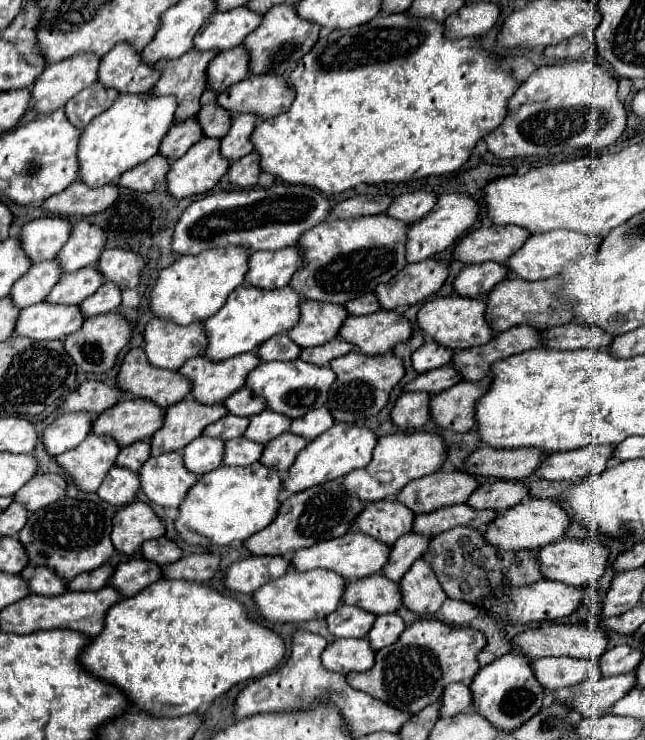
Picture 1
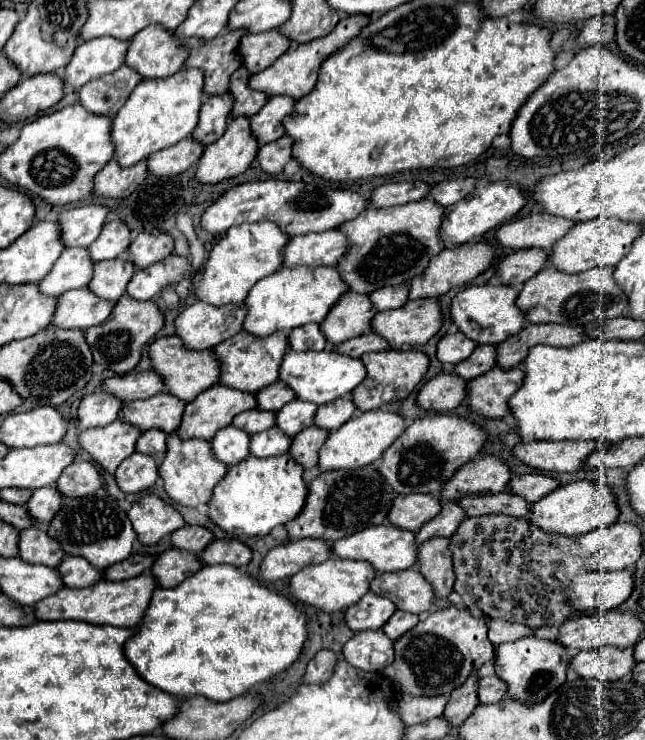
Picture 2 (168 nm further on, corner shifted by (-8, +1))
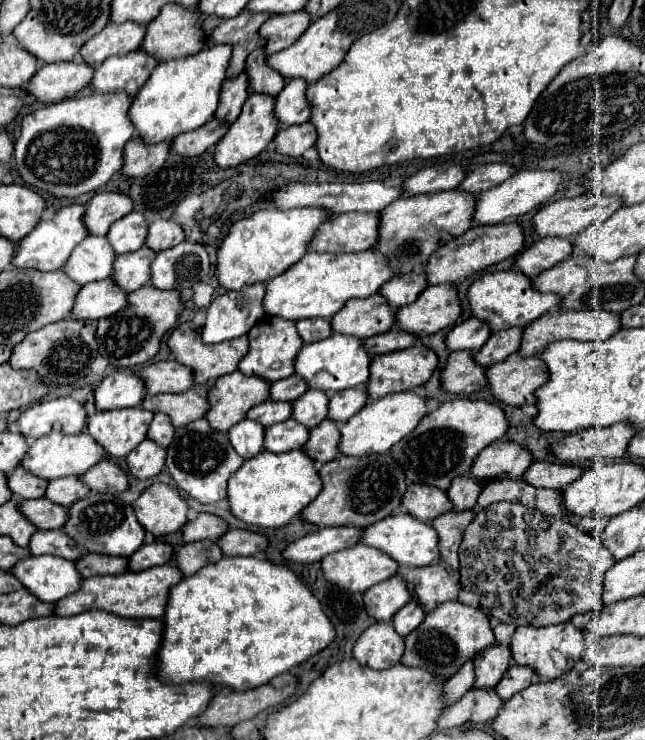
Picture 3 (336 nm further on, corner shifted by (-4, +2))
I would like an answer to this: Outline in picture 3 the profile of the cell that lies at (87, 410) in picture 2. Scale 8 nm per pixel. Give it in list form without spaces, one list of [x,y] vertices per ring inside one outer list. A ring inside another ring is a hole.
[[[116,369],[104,377],[94,393],[96,409],[124,409],[138,407],[146,397],[146,385],[138,371]]]

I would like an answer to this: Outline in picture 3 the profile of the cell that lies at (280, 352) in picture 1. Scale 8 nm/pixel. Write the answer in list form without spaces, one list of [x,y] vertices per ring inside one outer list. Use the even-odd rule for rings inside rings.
[[[310,319],[310,321],[298,321],[296,323],[300,337],[306,343],[314,343],[314,341],[322,341],[326,337],[332,335],[332,325],[328,319]]]

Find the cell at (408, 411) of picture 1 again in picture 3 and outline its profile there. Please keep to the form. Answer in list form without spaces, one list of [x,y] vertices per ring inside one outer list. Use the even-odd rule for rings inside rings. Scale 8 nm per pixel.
[[[454,351],[454,353],[450,353],[448,365],[442,371],[442,389],[444,391],[456,393],[456,395],[470,395],[470,393],[474,393],[474,391],[478,391],[486,385],[488,385],[486,369],[480,363],[474,361],[474,351]]]

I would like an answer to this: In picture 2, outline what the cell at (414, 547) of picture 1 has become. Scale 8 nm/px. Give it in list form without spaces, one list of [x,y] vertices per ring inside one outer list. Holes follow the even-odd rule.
[[[456,502],[442,504],[442,512],[416,532],[416,546],[424,544],[430,538],[450,538],[450,534],[454,534],[454,530],[462,520],[464,514],[458,510]]]

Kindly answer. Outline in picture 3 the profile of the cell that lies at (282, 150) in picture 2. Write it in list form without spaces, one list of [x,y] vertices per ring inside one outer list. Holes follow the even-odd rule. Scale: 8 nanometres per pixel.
[[[300,123],[300,125],[290,125],[282,127],[276,133],[276,151],[282,155],[290,157],[302,157],[306,149],[310,149],[318,139],[316,127],[312,123]]]

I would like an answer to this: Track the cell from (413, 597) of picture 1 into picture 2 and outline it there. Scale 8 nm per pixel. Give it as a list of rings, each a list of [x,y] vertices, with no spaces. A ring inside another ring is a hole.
[[[432,538],[418,548],[416,568],[430,582],[438,600],[446,600],[454,590],[454,570],[448,542],[448,538]]]

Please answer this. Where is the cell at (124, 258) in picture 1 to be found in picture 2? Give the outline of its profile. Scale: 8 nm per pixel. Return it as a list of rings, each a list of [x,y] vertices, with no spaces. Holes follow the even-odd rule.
[[[138,234],[128,246],[128,260],[136,268],[144,270],[152,264],[166,260],[172,254],[172,248],[174,248],[174,242],[168,234],[160,234],[160,236]]]

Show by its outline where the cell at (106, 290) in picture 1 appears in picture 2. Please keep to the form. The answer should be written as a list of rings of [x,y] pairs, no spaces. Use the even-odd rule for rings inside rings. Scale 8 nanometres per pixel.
[[[166,258],[166,262],[158,262],[148,270],[136,270],[132,280],[126,286],[126,294],[134,300],[150,300],[156,296],[164,286],[172,282],[180,282],[182,278],[192,280],[196,268],[186,258]]]

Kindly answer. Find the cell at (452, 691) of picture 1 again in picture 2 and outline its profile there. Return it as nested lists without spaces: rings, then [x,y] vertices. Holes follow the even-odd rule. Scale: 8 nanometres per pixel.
[[[478,676],[478,702],[480,704],[494,704],[500,702],[506,694],[506,686],[502,686],[502,680],[492,676]]]

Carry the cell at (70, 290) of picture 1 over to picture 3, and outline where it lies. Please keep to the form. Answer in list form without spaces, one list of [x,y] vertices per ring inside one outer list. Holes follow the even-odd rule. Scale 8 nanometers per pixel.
[[[150,247],[118,255],[118,261],[114,263],[114,279],[118,281],[118,285],[122,285],[122,289],[126,289],[128,293],[148,285],[154,255],[156,251]]]

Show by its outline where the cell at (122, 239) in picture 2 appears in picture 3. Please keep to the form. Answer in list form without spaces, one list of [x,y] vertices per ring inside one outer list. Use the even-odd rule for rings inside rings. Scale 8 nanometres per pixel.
[[[132,211],[110,227],[108,241],[114,245],[114,251],[122,255],[144,247],[146,235],[148,235],[148,223],[144,221],[144,215]]]

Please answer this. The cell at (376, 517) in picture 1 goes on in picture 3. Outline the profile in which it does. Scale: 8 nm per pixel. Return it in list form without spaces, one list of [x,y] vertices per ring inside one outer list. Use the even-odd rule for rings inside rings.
[[[410,485],[402,497],[402,505],[410,515],[420,517],[420,521],[434,521],[438,515],[452,509],[448,493],[432,485]]]

